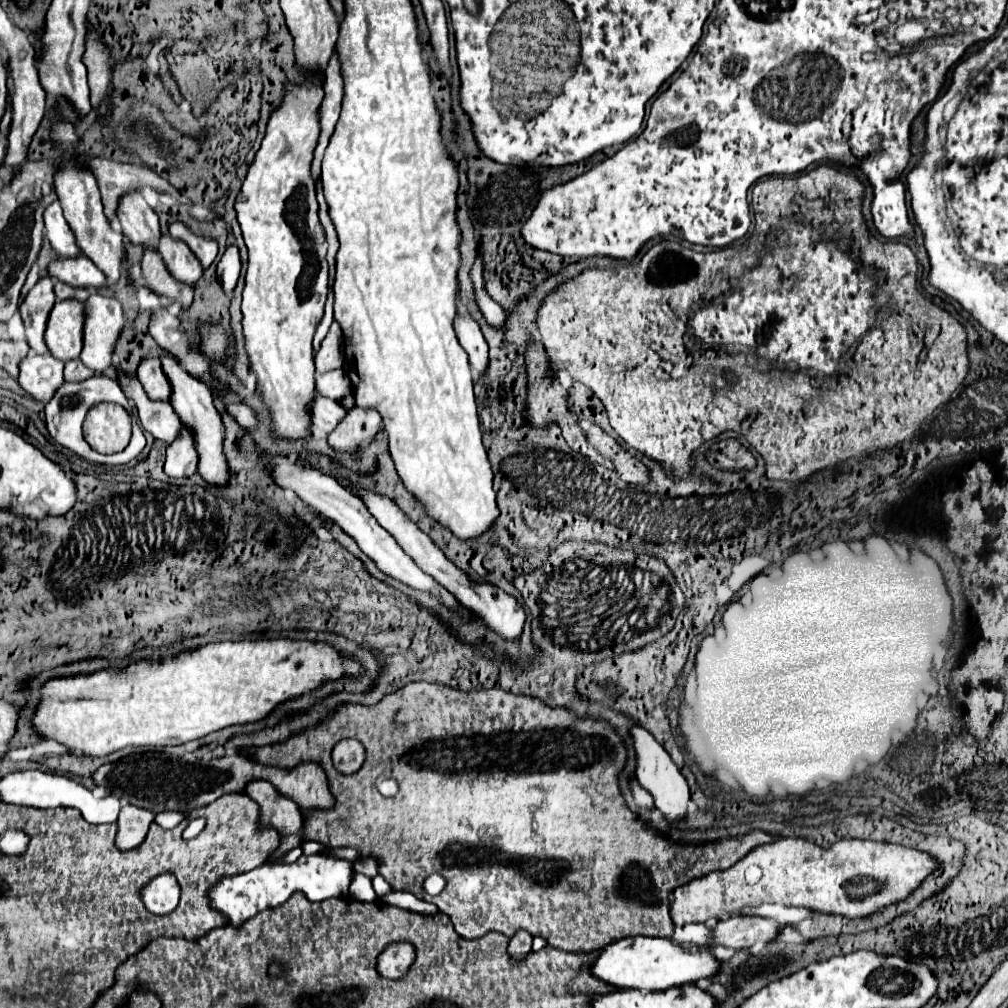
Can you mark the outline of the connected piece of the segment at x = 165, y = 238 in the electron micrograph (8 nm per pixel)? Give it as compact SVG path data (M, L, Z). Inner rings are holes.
M170 233L162 235L162 239L158 243L158 251L160 251L166 267L178 281L194 285L202 277L204 269L198 263L198 259L194 257L194 253L186 247L186 243L174 239Z

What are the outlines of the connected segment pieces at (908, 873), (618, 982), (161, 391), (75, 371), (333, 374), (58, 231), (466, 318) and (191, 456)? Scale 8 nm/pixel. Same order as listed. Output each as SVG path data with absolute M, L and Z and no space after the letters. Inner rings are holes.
M784 837L752 849L726 871L714 871L678 887L670 905L670 917L676 927L684 927L762 903L810 907L844 917L870 917L888 905L904 901L938 867L938 859L930 853L886 841L846 837L824 849L804 837ZM754 867L762 873L758 879L754 879Z
M628 937L602 949L602 955L592 965L592 975L620 989L662 991L680 985L696 985L702 979L712 979L720 973L720 961L710 953L710 947L698 951L684 949L666 937Z
M152 357L152 359L142 359L136 375L140 379L140 383L144 385L146 393L150 395L150 399L158 399L158 401L170 401L170 383L160 367L160 359Z
M80 359L68 361L68 363L64 365L64 379L66 379L66 381L82 381L82 379L88 379L88 377L92 377L92 375L94 375L94 371L86 369Z
M334 369L334 371L328 371L328 373L316 377L316 393L318 395L338 399L350 391L352 391L352 385L350 385L350 379L344 369Z
M58 201L50 203L44 211L44 223L46 223L46 235L52 245L52 249L60 257L74 257L80 255L80 249L76 247L74 235L62 215L62 205Z
M458 311L458 315L454 317L454 329L460 339L460 345L468 353L472 373L482 375L488 367L486 365L488 363L488 345L486 345L486 339L484 339L478 323L474 321L474 317L470 313Z
M182 427L182 435L168 445L164 471L172 479L182 479L194 475L198 469L198 453L194 451L194 435Z

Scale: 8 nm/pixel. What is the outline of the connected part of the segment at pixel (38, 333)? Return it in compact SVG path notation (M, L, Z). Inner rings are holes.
M40 277L20 305L20 315L26 327L26 339L32 353L48 355L48 347L44 345L44 329L54 301L54 281L50 277Z

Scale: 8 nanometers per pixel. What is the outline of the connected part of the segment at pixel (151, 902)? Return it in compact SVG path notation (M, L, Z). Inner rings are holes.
M170 873L158 875L142 889L142 901L146 909L156 915L170 913L180 901L180 885Z

